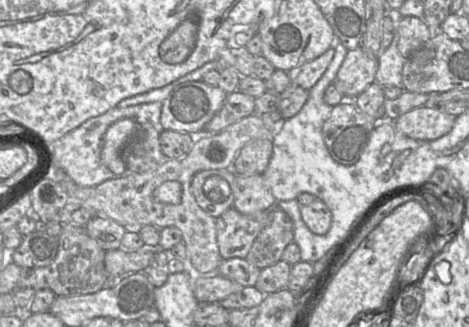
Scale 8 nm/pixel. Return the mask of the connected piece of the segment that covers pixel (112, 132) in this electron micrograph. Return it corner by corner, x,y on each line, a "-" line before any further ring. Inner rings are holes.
120,119
109,126
104,134
101,147
101,161
115,175
127,172
123,159
123,150
137,132
138,122
132,119

